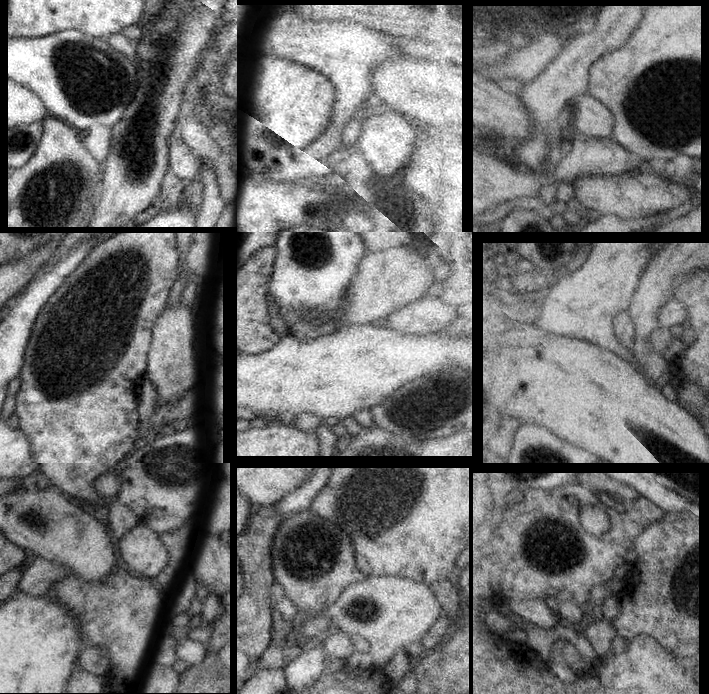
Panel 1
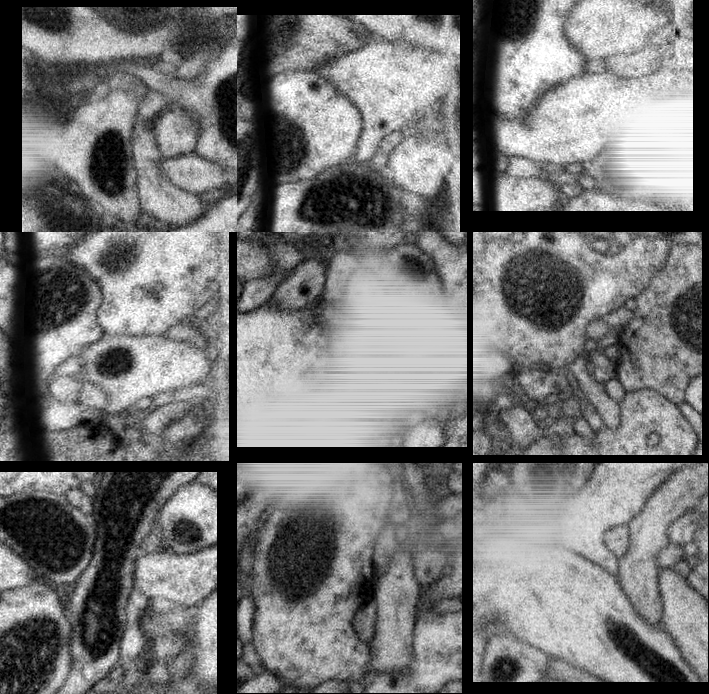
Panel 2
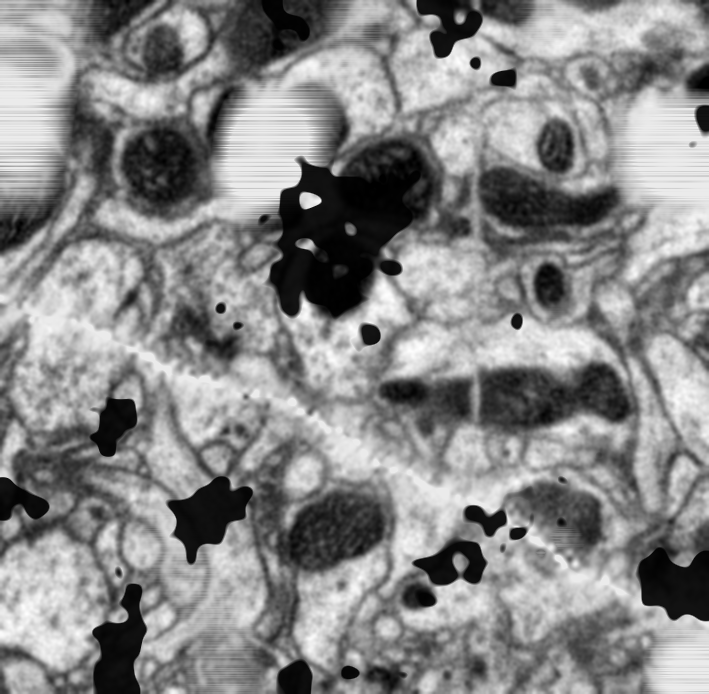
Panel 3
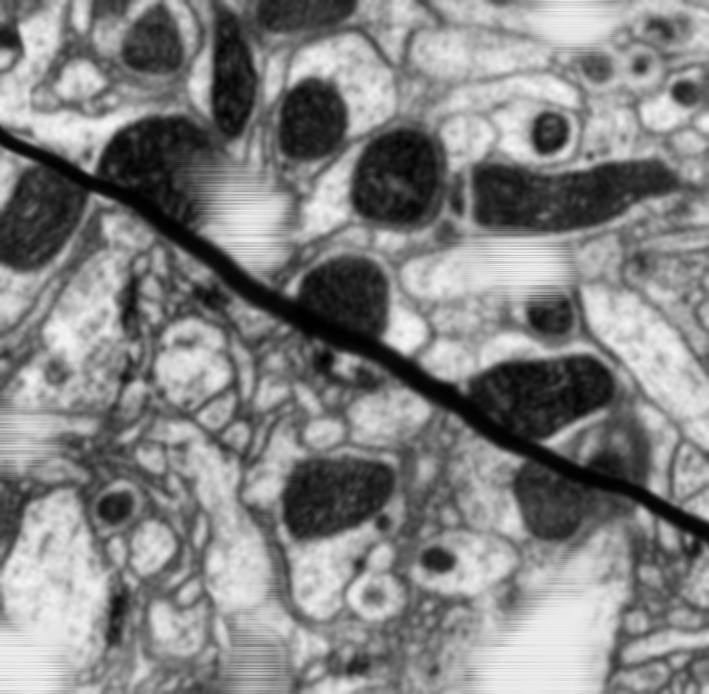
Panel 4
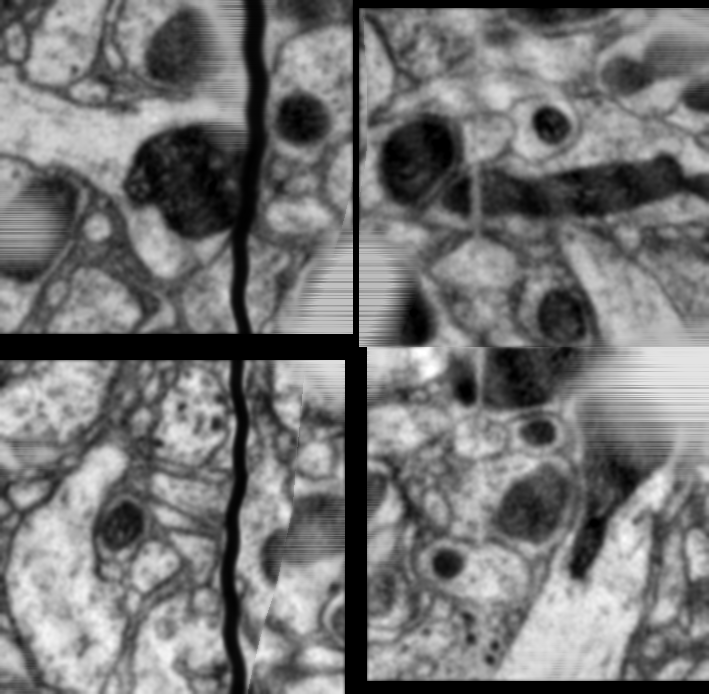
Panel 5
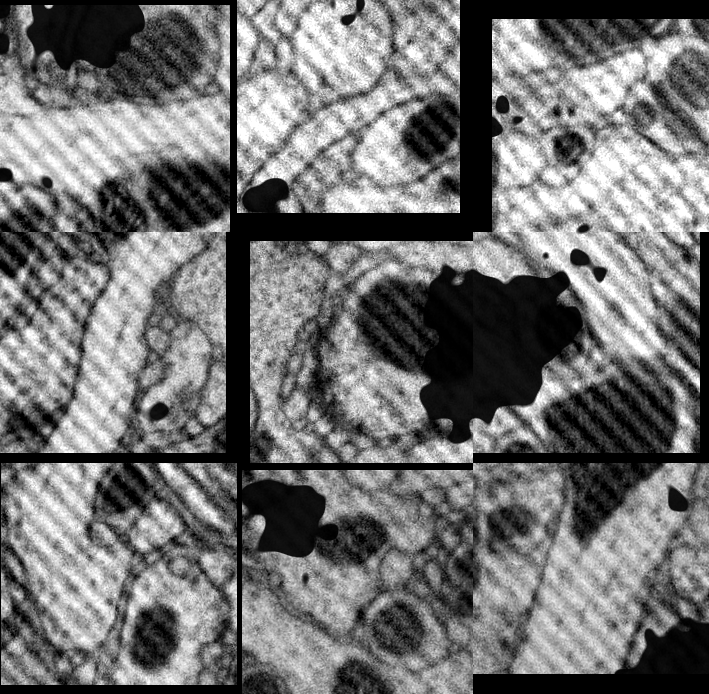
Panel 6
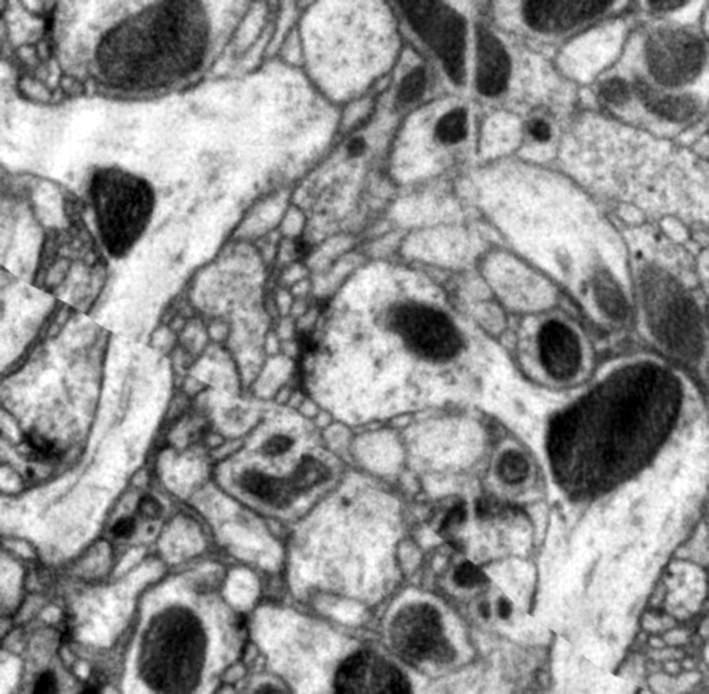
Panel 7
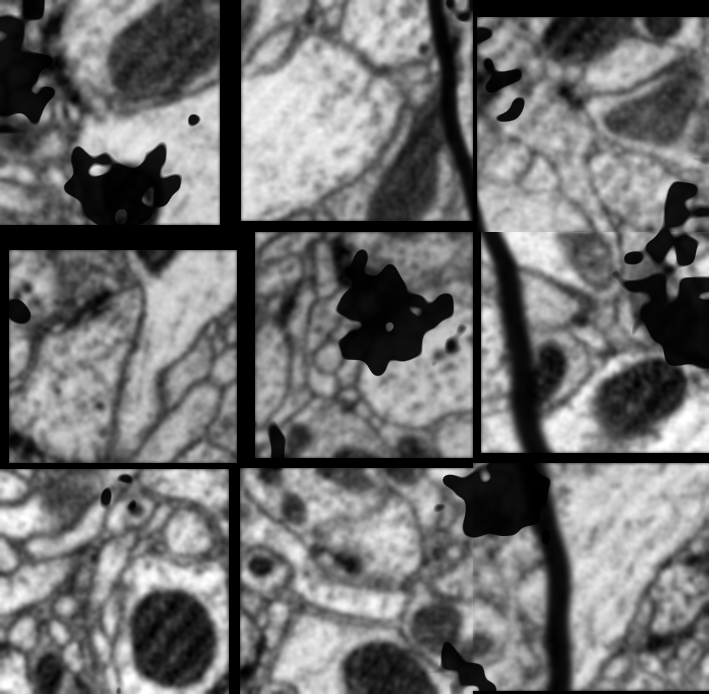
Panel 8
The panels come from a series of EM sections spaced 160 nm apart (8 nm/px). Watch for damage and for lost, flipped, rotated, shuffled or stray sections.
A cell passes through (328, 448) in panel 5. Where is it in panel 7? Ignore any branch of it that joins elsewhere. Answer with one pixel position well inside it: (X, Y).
(380, 452)

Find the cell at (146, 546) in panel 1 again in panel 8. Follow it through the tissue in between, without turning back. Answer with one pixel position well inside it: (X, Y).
(186, 534)

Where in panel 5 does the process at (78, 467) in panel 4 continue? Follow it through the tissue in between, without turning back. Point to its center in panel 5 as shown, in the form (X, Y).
(25, 494)

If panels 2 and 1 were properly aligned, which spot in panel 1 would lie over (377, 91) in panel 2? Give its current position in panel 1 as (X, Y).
(361, 64)

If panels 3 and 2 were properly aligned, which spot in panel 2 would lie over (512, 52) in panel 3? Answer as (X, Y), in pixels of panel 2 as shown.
(56, 62)

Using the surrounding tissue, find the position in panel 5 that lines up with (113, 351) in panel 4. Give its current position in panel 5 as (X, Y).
(102, 376)

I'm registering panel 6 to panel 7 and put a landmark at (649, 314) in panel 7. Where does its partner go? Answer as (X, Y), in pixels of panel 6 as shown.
(652, 312)

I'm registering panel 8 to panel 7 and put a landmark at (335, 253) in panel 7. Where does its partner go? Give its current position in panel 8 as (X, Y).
(385, 253)

